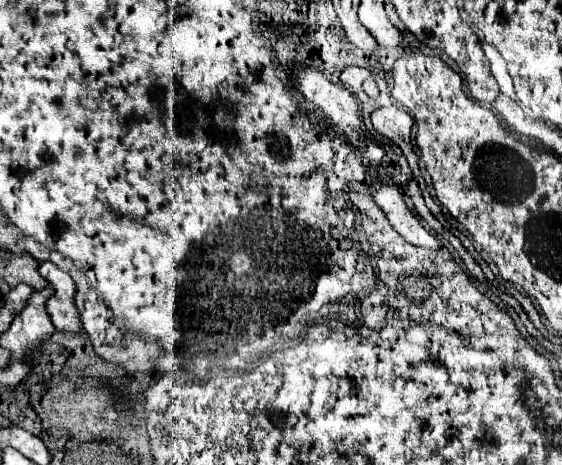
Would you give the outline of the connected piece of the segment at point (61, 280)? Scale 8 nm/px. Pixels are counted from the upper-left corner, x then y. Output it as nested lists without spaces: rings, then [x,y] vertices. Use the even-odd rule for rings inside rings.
[[[46,261],[38,265],[38,273],[54,287],[54,295],[46,299],[46,311],[54,323],[56,329],[78,333],[82,331],[82,323],[78,317],[78,311],[74,307],[74,281],[68,273],[58,269],[54,263]]]

